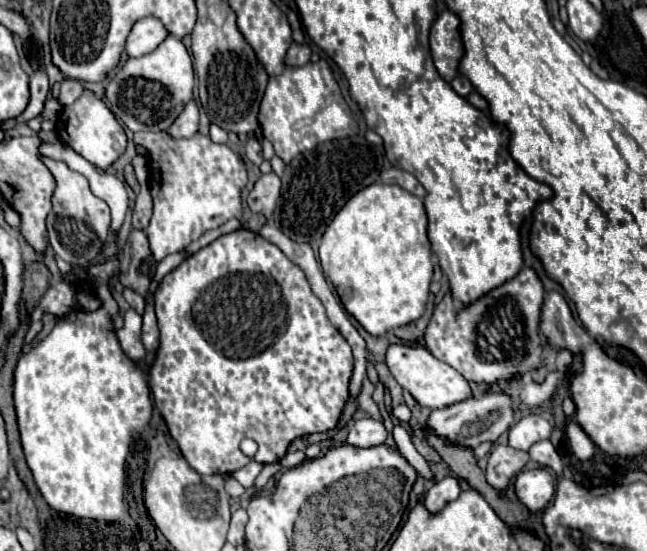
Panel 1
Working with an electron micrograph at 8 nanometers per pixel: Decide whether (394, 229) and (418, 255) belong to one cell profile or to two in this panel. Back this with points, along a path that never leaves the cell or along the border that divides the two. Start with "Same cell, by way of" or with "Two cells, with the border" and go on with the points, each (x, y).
Same cell, by way of (397, 256)

